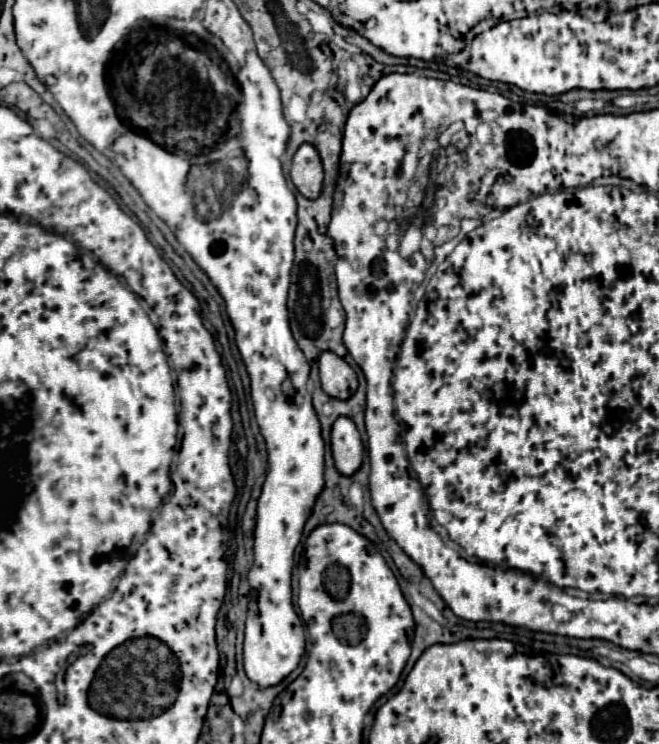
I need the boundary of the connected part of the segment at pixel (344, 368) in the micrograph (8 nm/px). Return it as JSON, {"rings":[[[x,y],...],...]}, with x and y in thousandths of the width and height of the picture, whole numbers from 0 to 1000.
{"rings":[[[489,473],[483,481],[483,495],[489,522],[498,532],[525,538],[540,527],[543,522],[540,500],[507,473]]]}

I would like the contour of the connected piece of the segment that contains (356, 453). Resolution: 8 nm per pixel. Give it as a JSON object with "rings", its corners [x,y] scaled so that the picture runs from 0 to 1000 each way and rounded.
{"rings":[[[516,559],[504,573],[501,597],[513,634],[522,640],[534,640],[546,629],[552,610],[549,589],[540,570],[531,562]]]}

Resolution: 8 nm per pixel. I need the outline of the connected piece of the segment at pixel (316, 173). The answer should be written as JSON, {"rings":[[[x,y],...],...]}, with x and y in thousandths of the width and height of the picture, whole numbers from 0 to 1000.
{"rings":[[[458,194],[452,199],[452,204],[443,212],[440,239],[458,263],[483,266],[489,242],[492,242],[492,231],[489,231],[489,218],[486,218],[476,196]]]}

